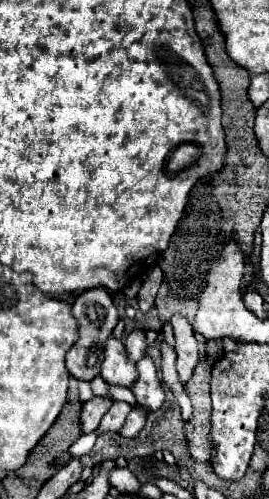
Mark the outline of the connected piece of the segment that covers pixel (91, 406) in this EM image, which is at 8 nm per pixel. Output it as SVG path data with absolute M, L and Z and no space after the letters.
M95 397L87 403L83 403L83 409L81 409L81 433L91 433L97 429L101 417L109 411L113 401L109 399L101 399L101 397Z

